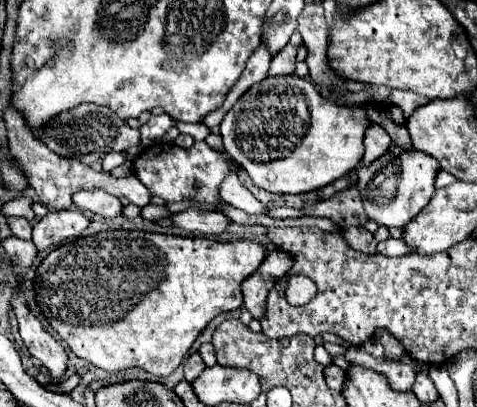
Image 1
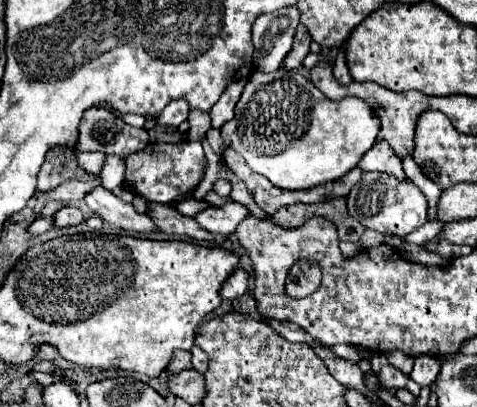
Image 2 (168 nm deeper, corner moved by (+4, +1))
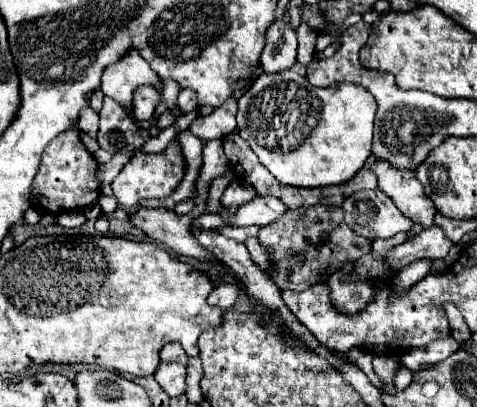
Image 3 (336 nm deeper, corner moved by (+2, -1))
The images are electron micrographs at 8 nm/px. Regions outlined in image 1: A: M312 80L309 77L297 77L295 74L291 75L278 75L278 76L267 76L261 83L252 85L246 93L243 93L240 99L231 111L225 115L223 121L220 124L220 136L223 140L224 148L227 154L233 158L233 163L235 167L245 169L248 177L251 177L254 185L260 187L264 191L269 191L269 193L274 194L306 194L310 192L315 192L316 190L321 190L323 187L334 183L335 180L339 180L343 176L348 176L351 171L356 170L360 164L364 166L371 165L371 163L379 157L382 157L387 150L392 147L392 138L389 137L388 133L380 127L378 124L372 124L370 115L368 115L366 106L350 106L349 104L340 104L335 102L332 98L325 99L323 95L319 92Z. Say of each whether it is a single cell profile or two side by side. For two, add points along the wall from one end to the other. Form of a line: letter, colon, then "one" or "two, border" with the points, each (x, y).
A: two, border (372, 124), (365, 131), (363, 137), (364, 152), (360, 163)

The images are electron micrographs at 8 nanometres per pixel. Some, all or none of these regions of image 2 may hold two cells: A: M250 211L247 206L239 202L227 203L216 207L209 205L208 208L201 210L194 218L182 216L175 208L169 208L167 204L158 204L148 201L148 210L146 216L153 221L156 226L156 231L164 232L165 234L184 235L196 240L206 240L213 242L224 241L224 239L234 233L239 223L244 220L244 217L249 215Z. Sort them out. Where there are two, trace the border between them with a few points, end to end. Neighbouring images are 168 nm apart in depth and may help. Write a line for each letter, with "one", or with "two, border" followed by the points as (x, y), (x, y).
A: two, border (193, 219), (207, 231), (226, 236)

